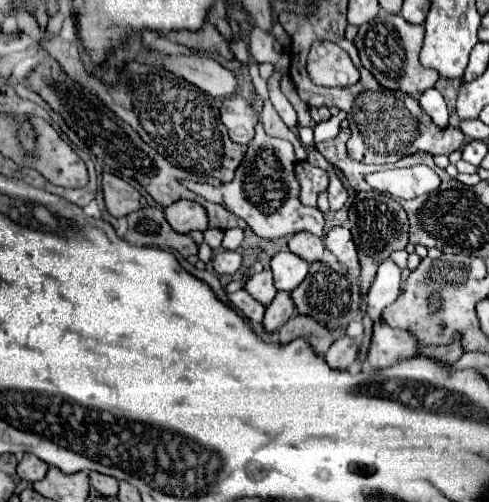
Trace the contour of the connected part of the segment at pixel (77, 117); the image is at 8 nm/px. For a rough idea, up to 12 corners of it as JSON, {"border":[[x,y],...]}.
{"border":[[55,59],[29,71],[31,91],[161,207],[195,201],[209,227],[247,227],[187,191],[187,177]]}

